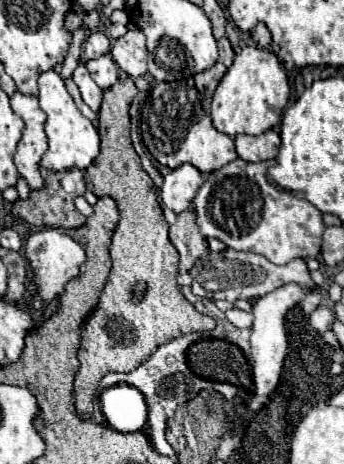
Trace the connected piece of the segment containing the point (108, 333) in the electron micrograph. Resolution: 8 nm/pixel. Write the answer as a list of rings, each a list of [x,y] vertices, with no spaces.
[[[125,77],[103,91],[99,109],[101,153],[85,171],[85,183],[91,193],[109,195],[119,207],[119,223],[115,227],[109,255],[111,273],[101,293],[97,309],[91,313],[81,331],[79,371],[75,377],[75,409],[83,419],[91,419],[93,401],[99,381],[107,373],[127,373],[143,363],[159,345],[191,333],[211,331],[215,321],[187,303],[177,287],[179,253],[167,237],[167,221],[157,201],[155,185],[143,171],[139,157],[129,139],[129,103],[137,95],[135,83]]]

